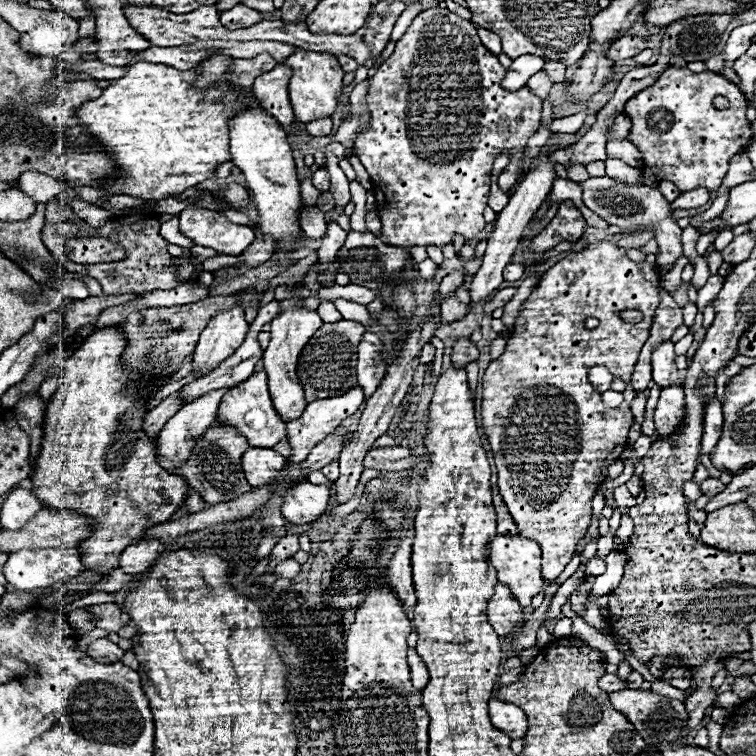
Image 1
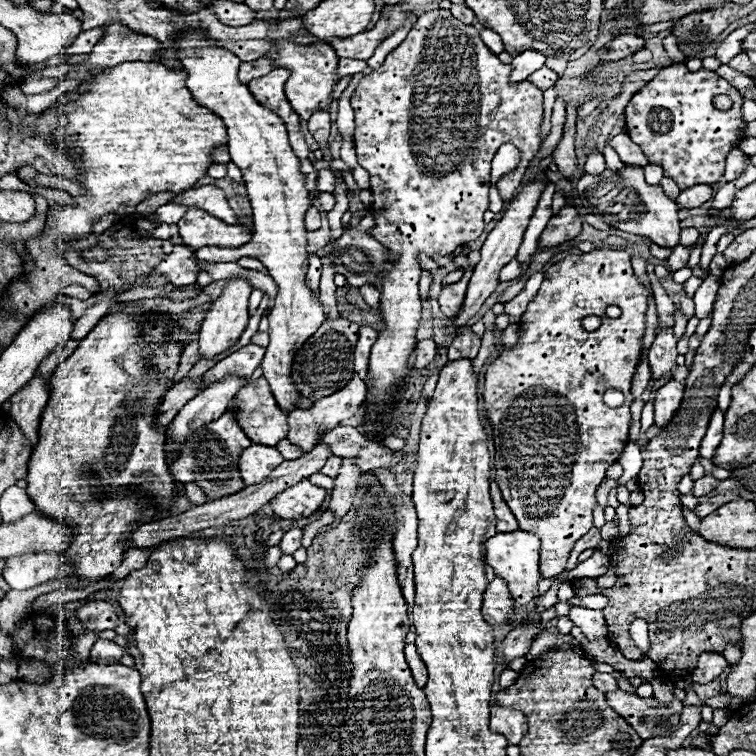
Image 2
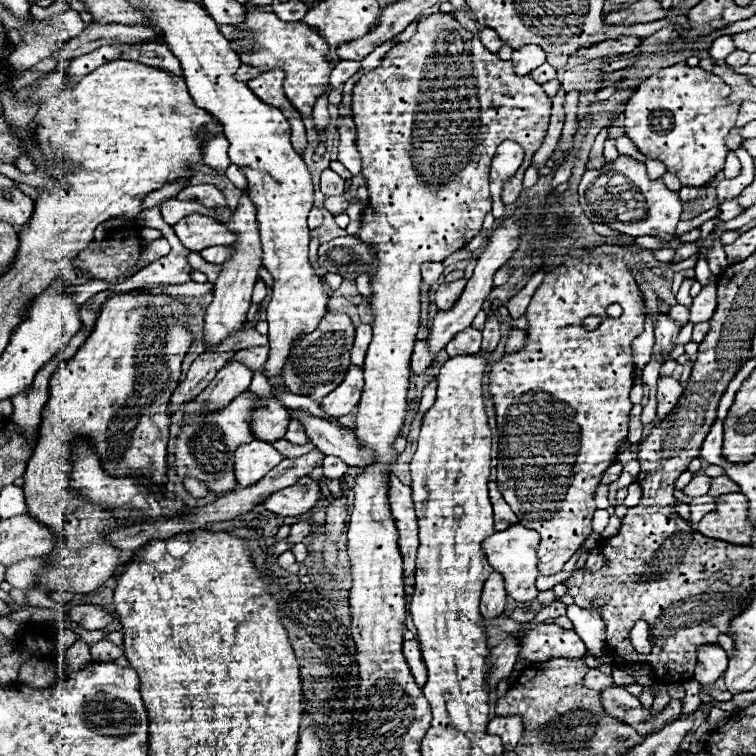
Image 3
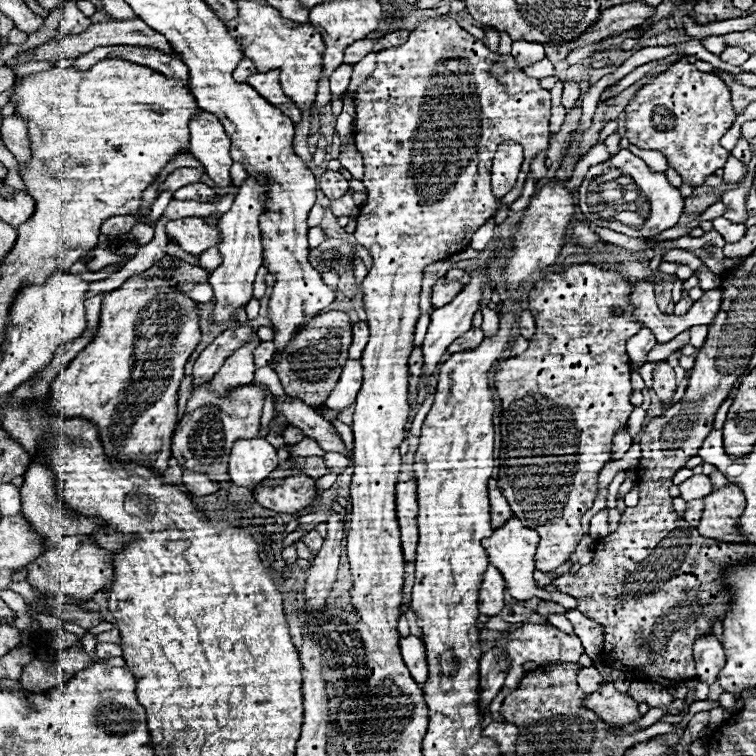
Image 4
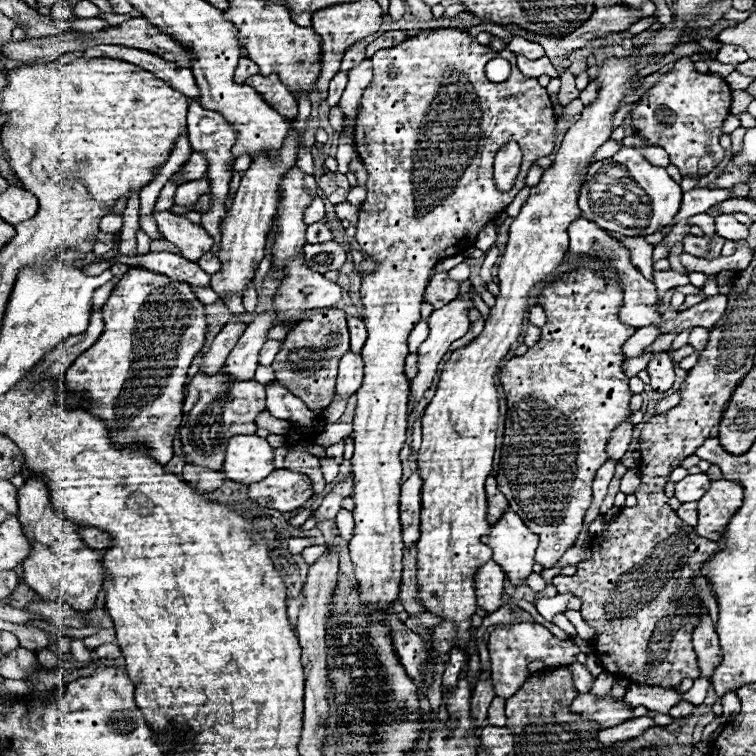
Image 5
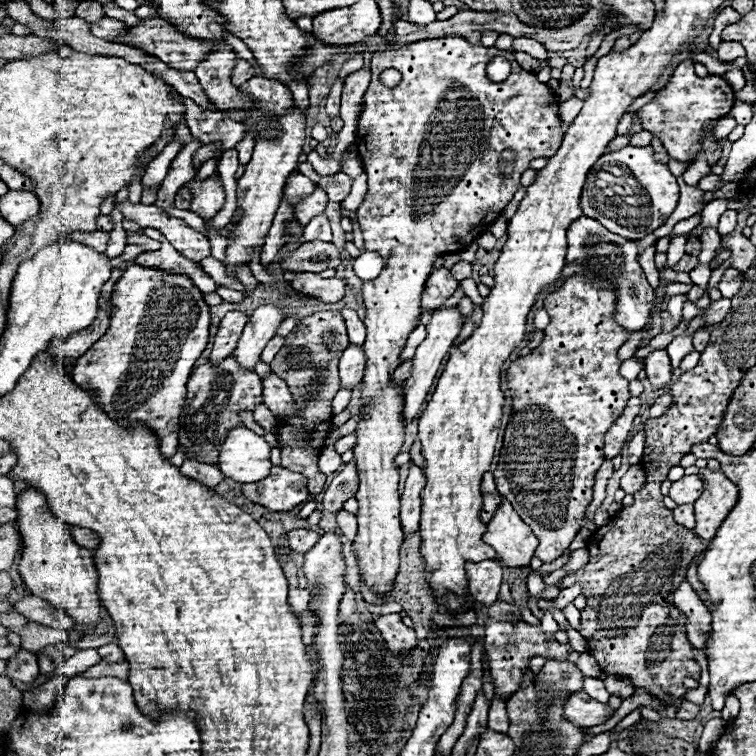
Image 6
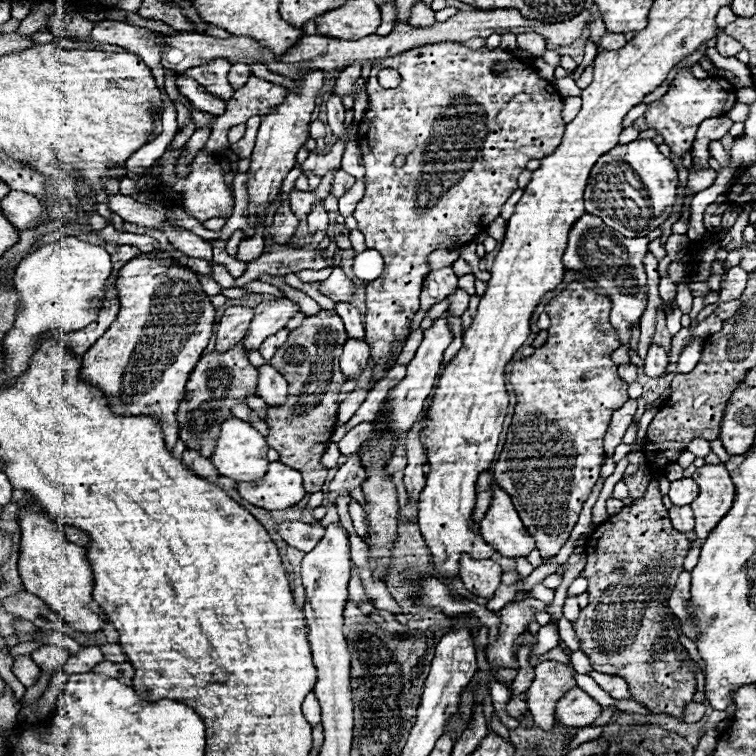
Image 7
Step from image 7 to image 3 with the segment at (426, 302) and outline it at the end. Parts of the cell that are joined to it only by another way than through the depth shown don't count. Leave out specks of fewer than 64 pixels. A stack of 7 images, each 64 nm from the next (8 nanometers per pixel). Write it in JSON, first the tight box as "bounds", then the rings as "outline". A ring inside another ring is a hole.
{"bounds":[434,278,466,310],"outline":[[[460,278],[456,282],[450,282],[450,284],[440,284],[440,288],[434,292],[434,304],[440,308],[440,310],[446,310],[452,302],[456,302],[456,298],[460,298],[462,290],[466,286],[466,278]]]}

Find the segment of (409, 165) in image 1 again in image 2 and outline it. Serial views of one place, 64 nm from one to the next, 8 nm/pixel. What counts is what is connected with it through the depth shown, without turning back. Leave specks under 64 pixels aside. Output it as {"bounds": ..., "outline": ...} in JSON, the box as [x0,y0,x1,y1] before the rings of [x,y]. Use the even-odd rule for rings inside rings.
{"bounds":[350,10,544,444],"outline":[[[432,10],[418,16],[404,42],[386,56],[378,70],[360,80],[350,100],[356,116],[354,144],[358,164],[370,174],[370,192],[374,198],[370,206],[374,228],[370,228],[368,234],[382,242],[382,246],[388,250],[390,266],[380,280],[382,328],[378,330],[378,338],[370,350],[370,384],[366,402],[362,404],[364,418],[372,420],[376,426],[382,416],[380,430],[374,434],[372,442],[382,444],[384,436],[392,434],[392,426],[396,424],[396,414],[400,410],[400,400],[396,396],[406,382],[406,360],[416,344],[416,328],[420,320],[418,280],[422,270],[418,264],[418,254],[424,252],[428,258],[434,258],[436,254],[446,256],[454,252],[456,246],[474,242],[482,234],[482,216],[488,210],[490,162],[504,142],[512,142],[522,152],[518,168],[512,174],[506,174],[502,178],[504,182],[500,180],[506,202],[520,192],[524,172],[540,148],[540,126],[544,118],[542,90],[528,80],[512,84],[510,72],[510,64],[502,64],[498,56],[484,46],[474,26],[462,24],[450,14],[450,10]]]}

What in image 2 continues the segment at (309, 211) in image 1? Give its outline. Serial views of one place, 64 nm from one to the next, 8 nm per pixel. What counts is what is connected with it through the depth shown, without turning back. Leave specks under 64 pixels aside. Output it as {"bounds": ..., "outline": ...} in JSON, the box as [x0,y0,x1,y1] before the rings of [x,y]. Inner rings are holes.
{"bounds":[306,206,322,232],"outline":[[[312,206],[312,208],[306,212],[306,228],[308,228],[310,232],[312,232],[312,230],[318,230],[318,228],[320,228],[320,220],[322,220],[320,210]]]}

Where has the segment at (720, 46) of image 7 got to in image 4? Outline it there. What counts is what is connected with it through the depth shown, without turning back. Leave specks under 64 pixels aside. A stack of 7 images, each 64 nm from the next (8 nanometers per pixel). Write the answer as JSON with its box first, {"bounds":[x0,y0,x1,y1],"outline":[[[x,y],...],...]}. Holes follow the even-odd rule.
{"bounds":[720,46,750,66],"outline":[[[726,46],[726,50],[720,54],[720,60],[728,62],[732,66],[742,66],[748,58],[750,58],[750,54],[746,54],[742,48],[736,48],[736,46]]]}

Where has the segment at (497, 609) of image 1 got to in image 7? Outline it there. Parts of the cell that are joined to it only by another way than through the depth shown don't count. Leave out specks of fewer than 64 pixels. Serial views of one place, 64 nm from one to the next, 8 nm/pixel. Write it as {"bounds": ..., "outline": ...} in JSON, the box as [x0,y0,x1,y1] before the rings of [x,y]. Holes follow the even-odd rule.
{"bounds":[460,554,502,598],"outline":[[[460,554],[460,578],[472,594],[492,598],[500,586],[500,576],[502,568],[490,558],[474,560],[468,554]]]}

